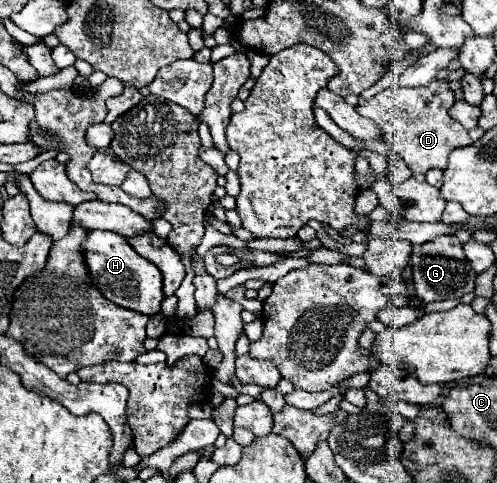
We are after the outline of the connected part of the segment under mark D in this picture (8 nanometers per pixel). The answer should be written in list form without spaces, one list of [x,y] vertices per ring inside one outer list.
[[[434,78],[428,86],[412,90],[384,90],[366,100],[366,104],[358,104],[356,112],[382,128],[384,142],[404,158],[412,174],[426,174],[432,168],[444,170],[448,166],[448,154],[454,148],[472,144],[464,126],[450,118],[448,110],[452,104],[454,92],[450,92],[450,84]]]

